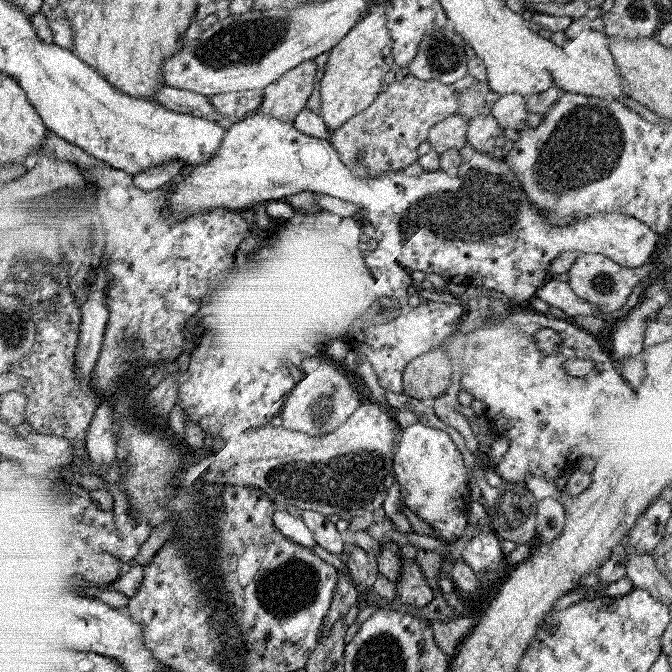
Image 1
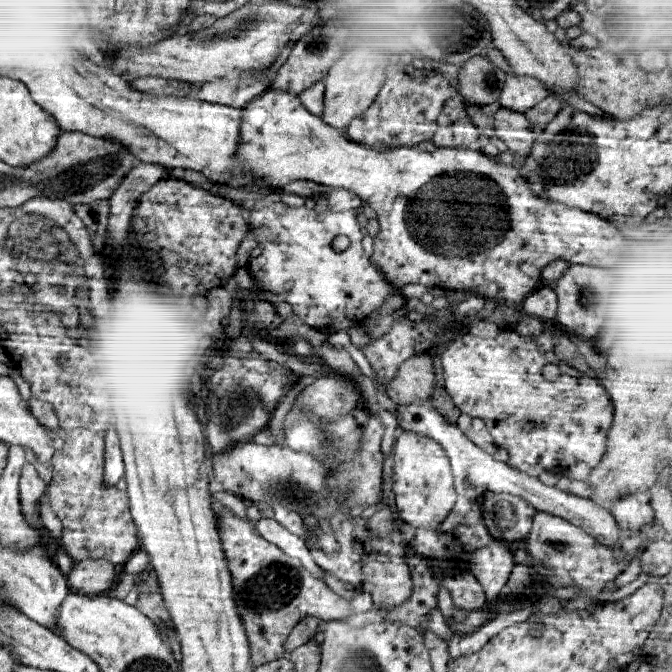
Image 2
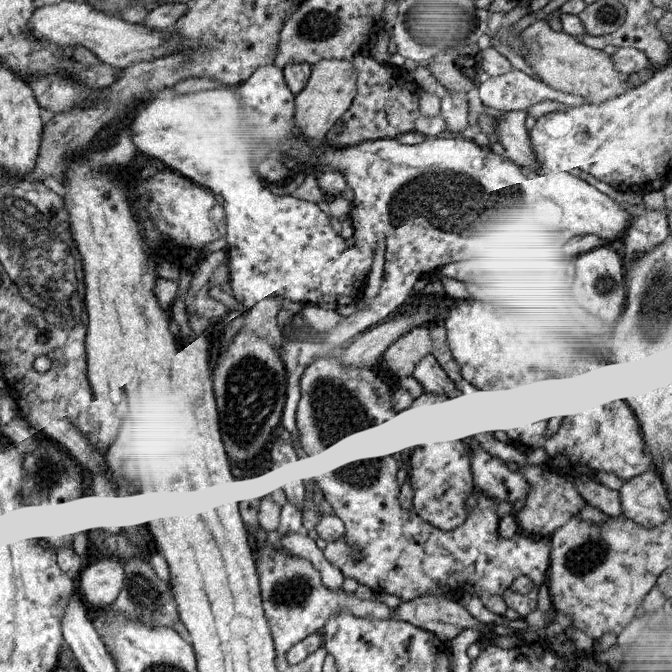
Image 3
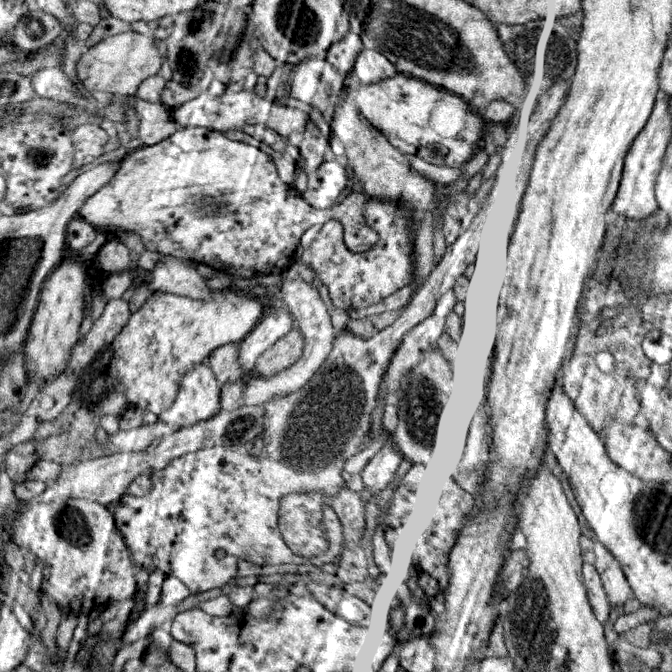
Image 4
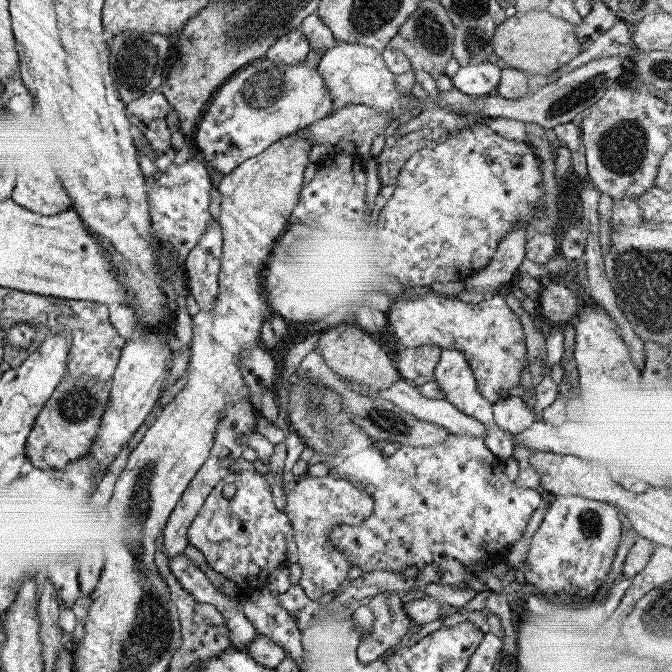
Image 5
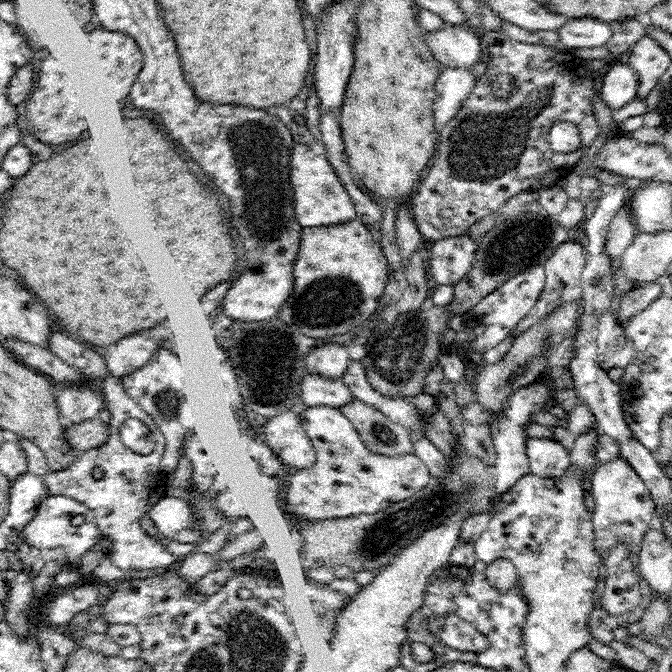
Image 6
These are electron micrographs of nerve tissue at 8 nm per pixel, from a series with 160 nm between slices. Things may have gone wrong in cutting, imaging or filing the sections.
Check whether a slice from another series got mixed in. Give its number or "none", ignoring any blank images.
6

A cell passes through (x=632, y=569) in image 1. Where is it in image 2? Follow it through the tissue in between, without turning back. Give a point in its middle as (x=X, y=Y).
(x=475, y=472)

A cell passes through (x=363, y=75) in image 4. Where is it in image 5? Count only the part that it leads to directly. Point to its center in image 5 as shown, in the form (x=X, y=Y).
(x=292, y=48)

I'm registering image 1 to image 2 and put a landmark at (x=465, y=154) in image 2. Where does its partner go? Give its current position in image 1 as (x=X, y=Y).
(x=454, y=170)

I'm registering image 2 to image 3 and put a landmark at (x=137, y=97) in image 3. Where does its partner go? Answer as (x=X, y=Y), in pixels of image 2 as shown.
(x=155, y=110)

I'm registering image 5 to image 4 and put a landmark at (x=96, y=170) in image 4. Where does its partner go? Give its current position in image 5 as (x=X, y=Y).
(x=568, y=171)

